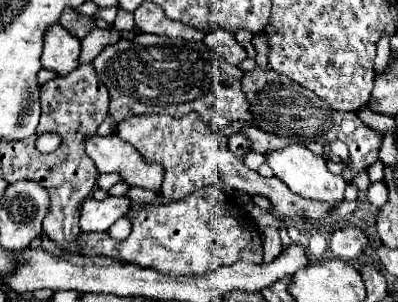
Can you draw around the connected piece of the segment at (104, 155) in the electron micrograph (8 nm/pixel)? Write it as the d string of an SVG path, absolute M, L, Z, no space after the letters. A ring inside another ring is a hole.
M116 134L88 136L84 140L84 150L94 160L98 172L118 172L122 174L124 182L146 190L160 188L162 184L162 166L146 164L138 150L120 140Z

